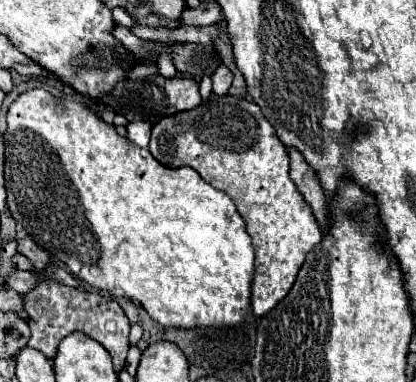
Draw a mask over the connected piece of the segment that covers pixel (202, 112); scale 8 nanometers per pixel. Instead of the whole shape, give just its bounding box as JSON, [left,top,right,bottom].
[150,95,322,315]

